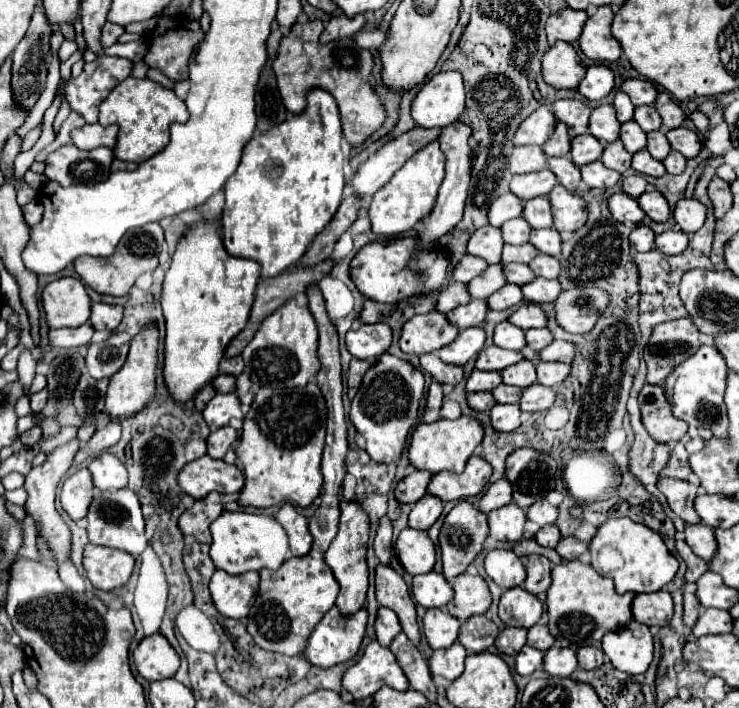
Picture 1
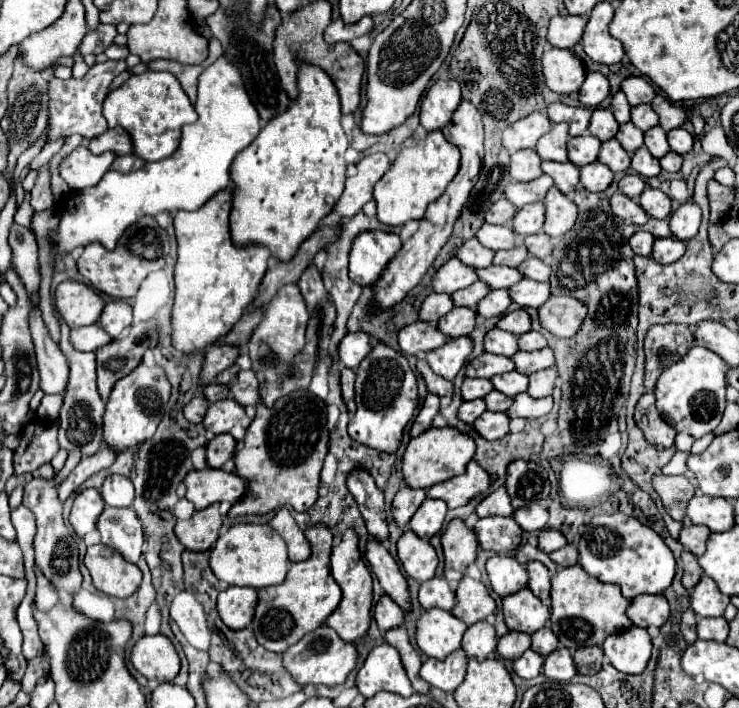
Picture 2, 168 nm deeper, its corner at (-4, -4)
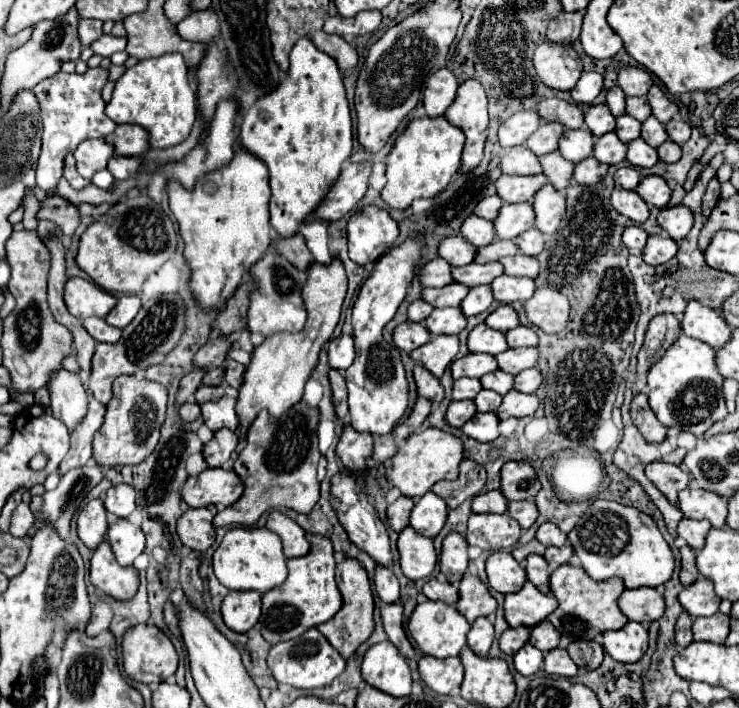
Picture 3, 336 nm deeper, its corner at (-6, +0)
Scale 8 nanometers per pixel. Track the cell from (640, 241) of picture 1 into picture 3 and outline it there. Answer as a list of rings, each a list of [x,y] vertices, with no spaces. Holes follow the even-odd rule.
[[[629,226],[629,228],[623,232],[623,244],[625,244],[629,250],[643,250],[647,238],[649,238],[649,234],[647,234],[641,226]]]

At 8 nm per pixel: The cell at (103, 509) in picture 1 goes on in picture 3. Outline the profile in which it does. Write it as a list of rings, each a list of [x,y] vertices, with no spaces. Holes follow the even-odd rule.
[[[117,518],[115,522],[111,522],[107,536],[115,552],[115,558],[121,566],[131,566],[133,560],[145,548],[145,534],[141,532],[139,526],[131,524],[127,518]]]

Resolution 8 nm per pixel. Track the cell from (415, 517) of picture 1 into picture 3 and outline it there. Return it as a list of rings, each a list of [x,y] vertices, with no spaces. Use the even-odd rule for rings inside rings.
[[[427,492],[421,496],[411,512],[411,526],[417,534],[423,534],[427,538],[435,538],[439,530],[445,526],[449,514],[449,506],[443,498],[439,498],[433,492]]]

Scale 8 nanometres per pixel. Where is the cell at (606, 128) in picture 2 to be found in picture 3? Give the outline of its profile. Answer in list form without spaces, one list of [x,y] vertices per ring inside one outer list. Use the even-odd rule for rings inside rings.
[[[607,104],[591,106],[585,114],[585,124],[589,126],[589,130],[595,136],[603,136],[603,134],[615,130],[615,118],[613,118],[611,110],[607,108]]]

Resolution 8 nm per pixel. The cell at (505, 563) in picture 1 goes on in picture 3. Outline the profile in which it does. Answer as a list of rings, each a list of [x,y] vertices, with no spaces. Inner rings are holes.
[[[493,552],[487,558],[487,578],[489,586],[501,594],[517,592],[525,584],[525,568],[511,556],[511,552]]]

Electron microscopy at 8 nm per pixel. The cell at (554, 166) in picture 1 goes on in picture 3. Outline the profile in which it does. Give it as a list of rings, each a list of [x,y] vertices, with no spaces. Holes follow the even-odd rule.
[[[551,152],[539,158],[541,166],[543,166],[543,174],[547,174],[549,182],[557,188],[557,190],[565,190],[571,180],[573,180],[573,162],[565,160],[559,152]]]

